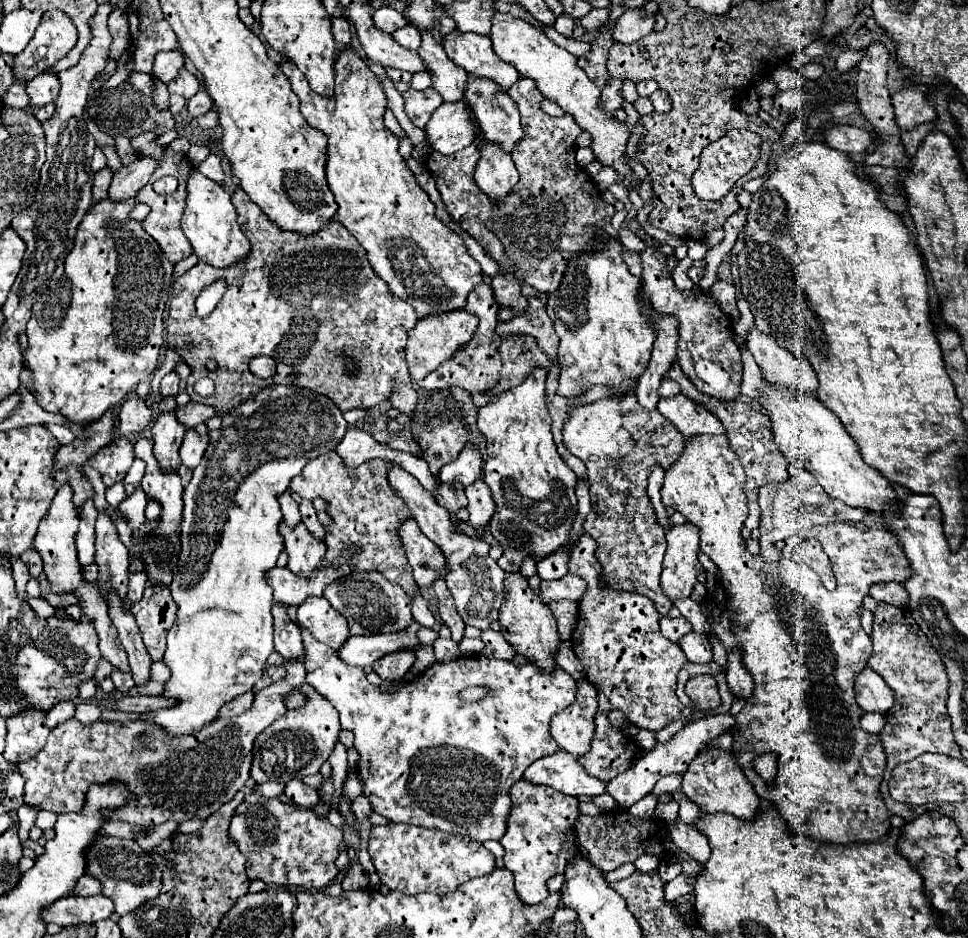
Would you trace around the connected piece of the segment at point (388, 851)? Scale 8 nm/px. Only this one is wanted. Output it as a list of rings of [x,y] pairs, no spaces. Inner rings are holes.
[[[387,824],[373,826],[369,838],[369,854],[381,884],[403,894],[447,894],[457,890],[463,882],[489,874],[495,868],[495,856],[483,848],[483,844],[443,834],[439,830],[427,830],[411,824]]]

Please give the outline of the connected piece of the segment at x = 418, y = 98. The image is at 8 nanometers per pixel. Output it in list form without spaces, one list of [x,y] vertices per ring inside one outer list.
[[[425,88],[421,92],[407,90],[403,98],[405,98],[405,112],[417,128],[423,128],[427,124],[427,118],[431,118],[435,108],[443,102],[439,92],[433,88]]]

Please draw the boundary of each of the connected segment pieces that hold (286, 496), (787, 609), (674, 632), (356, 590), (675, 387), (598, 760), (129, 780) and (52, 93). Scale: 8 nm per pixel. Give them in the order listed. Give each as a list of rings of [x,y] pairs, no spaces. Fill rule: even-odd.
[[[289,492],[279,494],[279,504],[281,504],[283,520],[285,520],[289,526],[295,526],[295,524],[301,520],[301,514],[299,514],[299,504],[291,498],[291,494],[289,494]]]
[[[697,434],[685,440],[681,456],[665,470],[665,480],[661,488],[663,506],[675,508],[699,528],[701,552],[707,554],[719,568],[719,582],[715,590],[707,594],[707,598],[709,602],[719,606],[723,622],[713,624],[711,632],[723,640],[727,650],[741,646],[743,662],[755,680],[755,690],[751,698],[747,698],[745,708],[735,716],[737,732],[741,734],[741,738],[733,738],[731,750],[737,758],[737,764],[755,786],[759,798],[777,804],[781,818],[789,822],[789,826],[799,834],[807,834],[815,840],[829,840],[833,844],[873,842],[877,838],[883,838],[891,824],[889,810],[879,794],[879,776],[885,770],[885,750],[877,734],[869,734],[859,728],[859,718],[863,710],[859,710],[853,692],[855,674],[859,674],[863,666],[867,666],[867,660],[873,654],[871,636],[861,628],[859,622],[859,606],[863,604],[863,596],[869,592],[871,584],[907,580],[911,574],[907,558],[895,536],[887,530],[859,530],[857,526],[847,522],[815,526],[811,528],[811,538],[823,544],[825,554],[831,560],[833,574],[837,578],[837,588],[829,592],[823,588],[813,570],[805,570],[805,566],[797,566],[797,562],[793,560],[791,554],[793,548],[801,542],[799,536],[787,540],[783,548],[783,558],[775,564],[767,564],[761,556],[753,556],[751,552],[747,552],[745,540],[741,536],[743,520],[747,516],[743,484],[745,472],[739,456],[729,444],[727,434]],[[729,618],[737,620],[737,628],[731,626]],[[759,720],[763,720],[763,742],[755,738],[757,728],[753,724]],[[767,752],[773,752],[777,756],[777,776],[771,788],[759,774],[747,774],[749,770],[753,770],[753,758]]]
[[[661,616],[661,632],[665,638],[677,642],[681,636],[685,636],[687,632],[691,632],[691,624],[681,616],[681,618],[669,618],[669,616]]]
[[[353,572],[331,582],[323,596],[329,604],[341,612],[349,622],[351,634],[361,634],[361,630],[369,630],[369,634],[379,634],[385,630],[401,630],[403,618],[411,616],[411,598],[405,590],[393,582],[389,582],[381,572]]]
[[[663,380],[661,388],[659,388],[659,396],[667,398],[667,396],[677,396],[681,392],[679,384],[675,384],[675,380]]]
[[[597,714],[595,718],[595,736],[591,750],[577,758],[587,774],[611,780],[623,770],[629,770],[645,750],[631,738],[627,738],[619,728],[611,726],[607,714]]]
[[[299,656],[295,660],[283,662],[287,674],[279,682],[273,682],[269,688],[263,688],[255,694],[255,702],[251,710],[237,718],[219,718],[211,722],[211,726],[205,726],[199,734],[191,734],[187,738],[171,738],[169,734],[163,734],[161,730],[155,730],[155,726],[147,726],[141,722],[103,722],[97,720],[89,726],[81,724],[77,718],[69,718],[67,722],[61,722],[55,726],[49,734],[49,740],[45,748],[25,762],[19,762],[17,768],[21,776],[25,778],[25,804],[37,808],[37,810],[49,810],[55,814],[63,812],[79,812],[83,808],[83,798],[87,792],[87,786],[93,782],[109,782],[109,780],[121,780],[127,784],[127,788],[137,796],[137,802],[131,800],[123,810],[107,812],[111,820],[127,820],[131,824],[141,826],[157,826],[169,818],[177,822],[193,820],[193,818],[207,818],[215,810],[219,810],[225,802],[229,802],[247,782],[249,778],[249,766],[251,766],[251,748],[253,740],[259,732],[263,732],[267,726],[271,726],[275,720],[279,720],[285,712],[285,696],[291,690],[299,690],[301,684],[305,684],[305,656]],[[145,732],[147,740],[139,742],[137,736]]]
[[[43,72],[27,82],[27,96],[29,96],[33,108],[41,108],[41,106],[53,102],[59,96],[59,90],[61,90],[61,84],[59,84],[57,74]]]

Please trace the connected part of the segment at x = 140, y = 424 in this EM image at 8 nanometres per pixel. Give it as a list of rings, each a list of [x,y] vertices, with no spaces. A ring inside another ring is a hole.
[[[129,398],[121,404],[117,416],[117,432],[119,436],[135,436],[143,432],[153,420],[151,408],[141,398]]]

